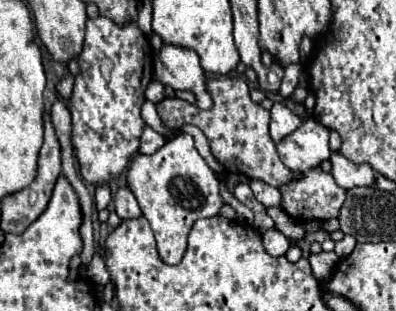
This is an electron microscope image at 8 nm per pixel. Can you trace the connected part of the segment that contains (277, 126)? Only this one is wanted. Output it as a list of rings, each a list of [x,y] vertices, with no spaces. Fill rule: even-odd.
[[[274,103],[272,111],[270,111],[272,119],[270,119],[270,137],[278,143],[280,139],[284,139],[288,133],[296,131],[298,125],[302,123],[284,103]]]

